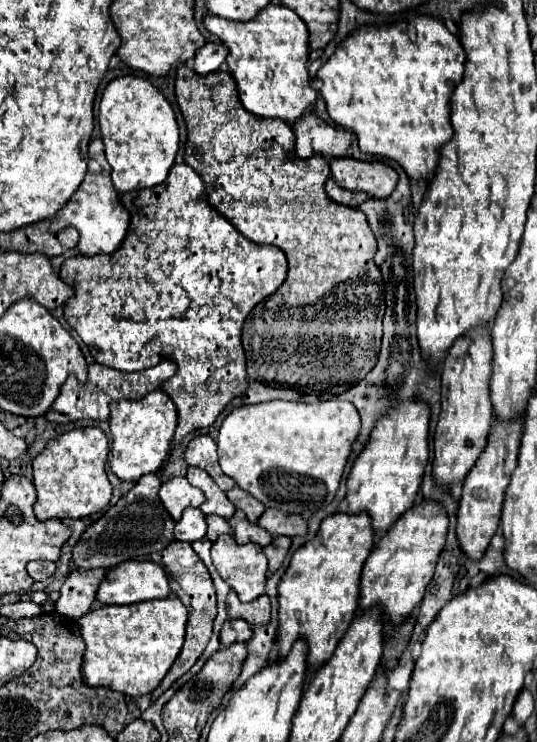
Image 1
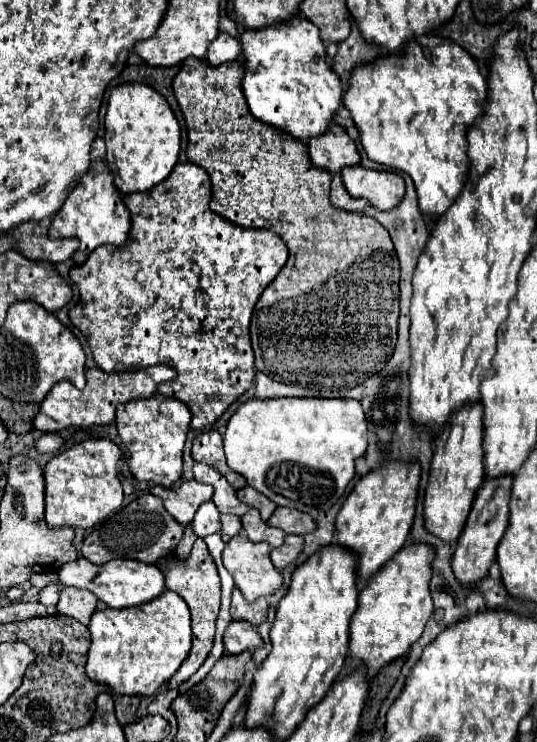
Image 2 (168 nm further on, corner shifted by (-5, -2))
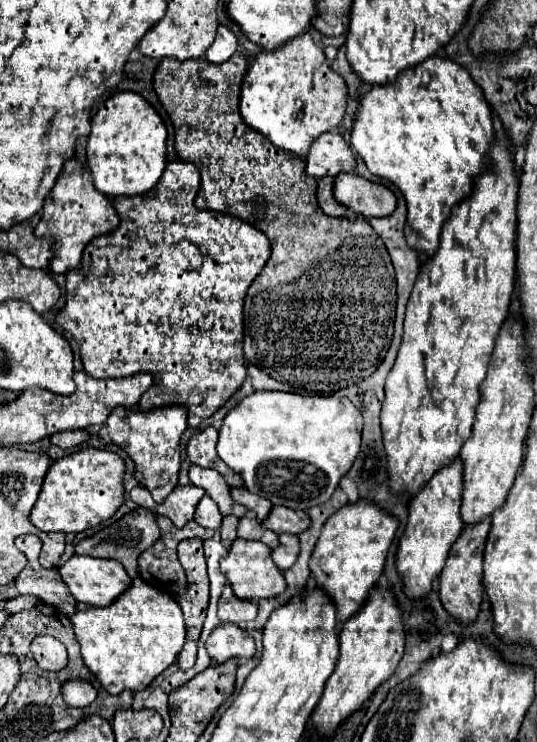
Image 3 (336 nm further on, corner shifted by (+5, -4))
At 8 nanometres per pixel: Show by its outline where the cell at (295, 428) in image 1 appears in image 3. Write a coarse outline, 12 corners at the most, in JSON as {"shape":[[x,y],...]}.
{"shape":[[258,390],[218,456],[272,504],[324,504],[362,414],[338,396]]}

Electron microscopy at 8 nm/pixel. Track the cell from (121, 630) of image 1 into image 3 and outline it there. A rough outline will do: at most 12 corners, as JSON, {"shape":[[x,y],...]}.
{"shape":[[134,578],[70,616],[108,694],[144,690],[176,662],[176,598]]}

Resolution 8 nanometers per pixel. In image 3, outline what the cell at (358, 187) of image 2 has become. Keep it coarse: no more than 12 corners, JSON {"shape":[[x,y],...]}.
{"shape":[[356,172],[338,174],[334,198],[366,218],[390,216],[396,196]]}

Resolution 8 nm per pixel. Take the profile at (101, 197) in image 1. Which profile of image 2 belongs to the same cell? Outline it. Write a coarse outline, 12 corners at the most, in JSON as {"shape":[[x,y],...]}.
{"shape":[[104,140],[54,216],[50,238],[78,236],[82,264],[120,246],[130,212],[114,186]]}

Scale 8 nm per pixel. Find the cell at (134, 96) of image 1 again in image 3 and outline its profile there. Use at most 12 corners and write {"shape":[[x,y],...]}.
{"shape":[[136,92],[92,118],[86,162],[106,196],[148,192],[166,126]]}

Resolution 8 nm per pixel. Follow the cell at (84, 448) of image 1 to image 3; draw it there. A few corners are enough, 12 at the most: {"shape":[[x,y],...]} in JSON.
{"shape":[[84,448],[56,460],[30,522],[82,532],[124,502],[124,460]]}

